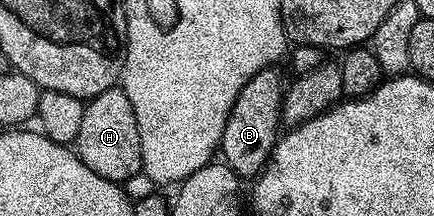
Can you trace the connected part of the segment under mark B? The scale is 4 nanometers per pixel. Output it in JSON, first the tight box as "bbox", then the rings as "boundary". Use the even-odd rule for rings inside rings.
{"bbox":[218,69,285,177],"boundary":[[[269,69],[254,73],[254,77],[250,77],[250,81],[242,87],[242,93],[238,93],[234,109],[230,109],[230,117],[226,121],[218,151],[221,156],[224,154],[223,162],[240,177],[255,177],[268,164],[282,131],[285,87],[285,80],[280,80],[276,69]]]}

